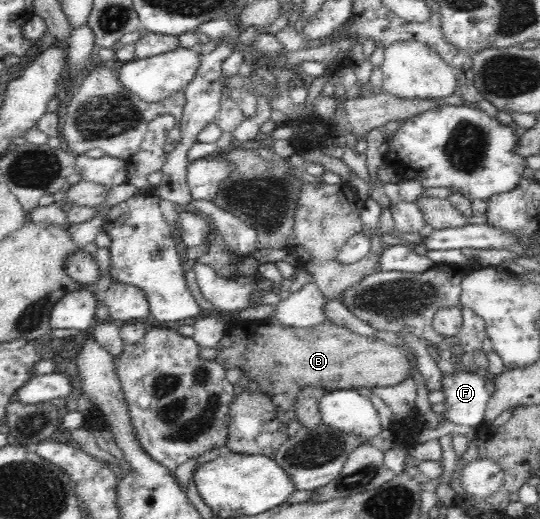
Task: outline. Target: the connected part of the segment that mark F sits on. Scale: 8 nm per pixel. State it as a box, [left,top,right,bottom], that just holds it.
[441,365,490,429]

